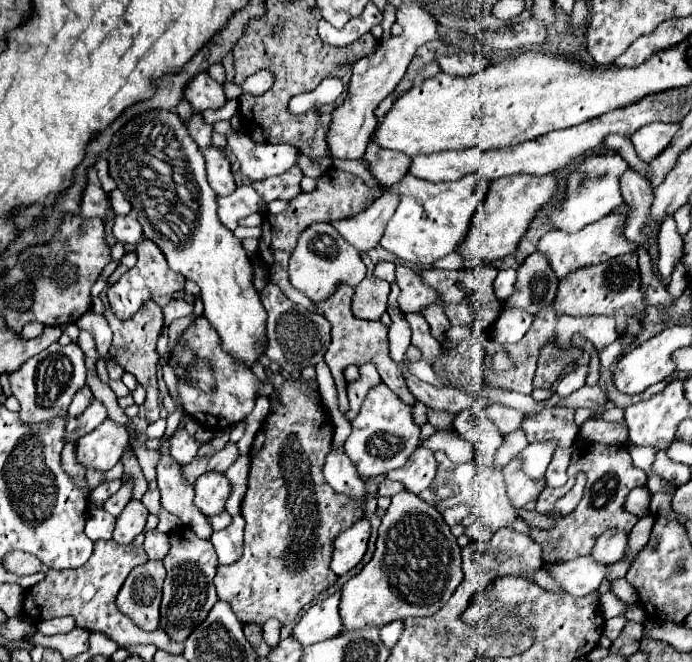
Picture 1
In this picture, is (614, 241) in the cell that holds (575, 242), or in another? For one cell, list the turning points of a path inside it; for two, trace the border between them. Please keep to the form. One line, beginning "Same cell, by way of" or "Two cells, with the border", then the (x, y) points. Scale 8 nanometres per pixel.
Same cell, by way of (595, 238)

